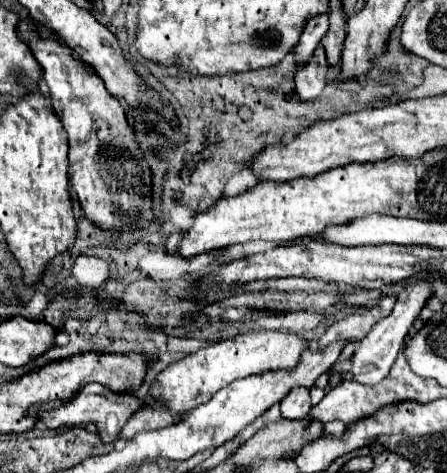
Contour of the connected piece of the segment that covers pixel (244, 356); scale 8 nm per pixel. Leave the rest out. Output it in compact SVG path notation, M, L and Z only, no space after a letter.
M266 329L242 333L232 339L216 341L164 367L150 383L150 395L154 401L158 401L174 415L186 415L194 407L210 401L220 389L230 385L234 379L242 379L248 375L262 375L266 371L294 369L304 349L310 349L310 341L298 333L280 333Z

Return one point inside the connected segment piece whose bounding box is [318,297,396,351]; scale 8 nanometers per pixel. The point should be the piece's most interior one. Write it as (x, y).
(357, 325)

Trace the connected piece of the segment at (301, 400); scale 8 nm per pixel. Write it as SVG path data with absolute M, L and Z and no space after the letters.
M304 387L292 389L292 393L288 393L288 397L284 397L280 407L282 407L284 419L304 419L312 407L308 389L304 389Z

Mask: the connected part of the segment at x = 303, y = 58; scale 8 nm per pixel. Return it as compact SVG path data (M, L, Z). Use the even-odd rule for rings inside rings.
M328 13L316 15L316 17L310 17L310 19L308 19L308 23L306 23L306 27L304 27L304 33L302 33L302 37L300 37L300 43L298 43L296 49L294 49L298 63L306 63L306 61L312 57L316 45L318 45L320 39L326 35L328 25L330 25Z

